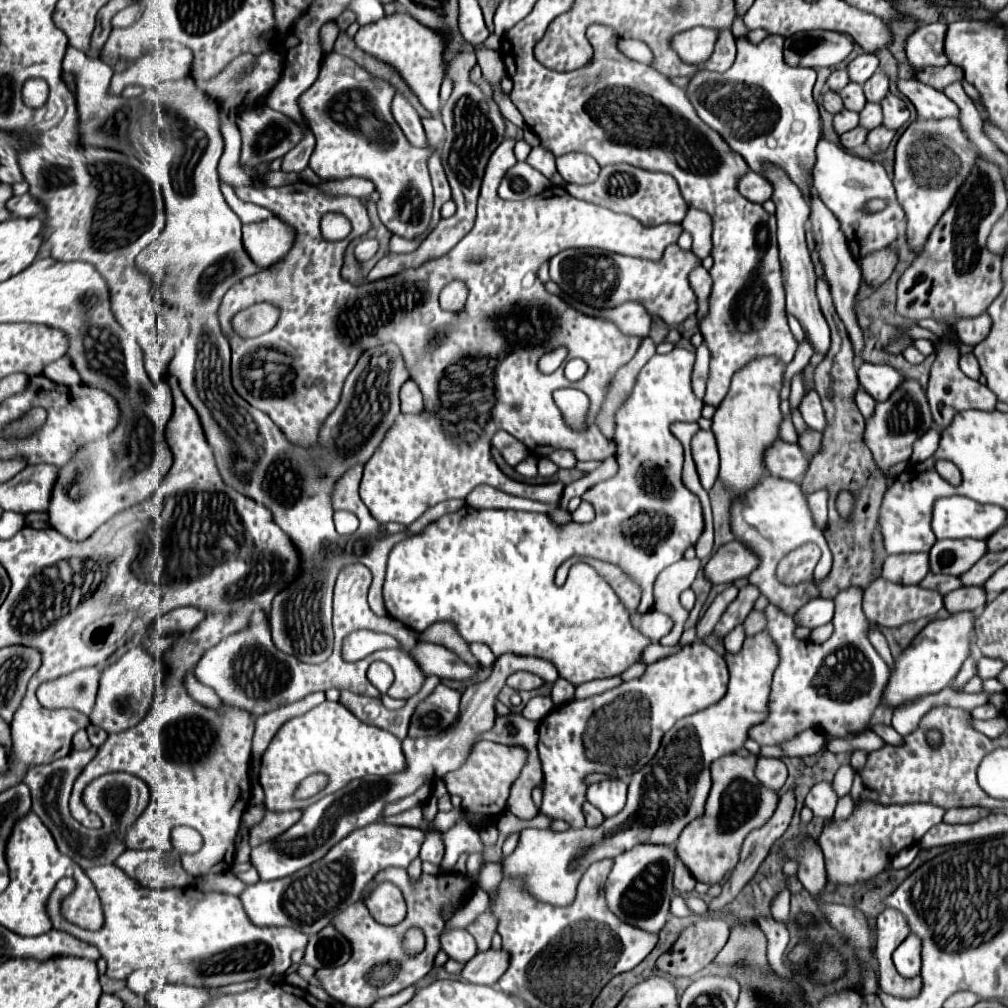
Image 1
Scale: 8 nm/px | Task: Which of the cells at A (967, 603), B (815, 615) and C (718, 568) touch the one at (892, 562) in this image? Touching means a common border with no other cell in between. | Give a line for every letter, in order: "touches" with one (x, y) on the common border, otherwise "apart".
A: apart
B: apart
C: apart

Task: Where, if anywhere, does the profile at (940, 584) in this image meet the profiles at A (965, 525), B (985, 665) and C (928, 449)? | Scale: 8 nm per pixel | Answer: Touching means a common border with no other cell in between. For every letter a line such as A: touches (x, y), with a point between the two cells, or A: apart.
A: apart
B: apart
C: apart

